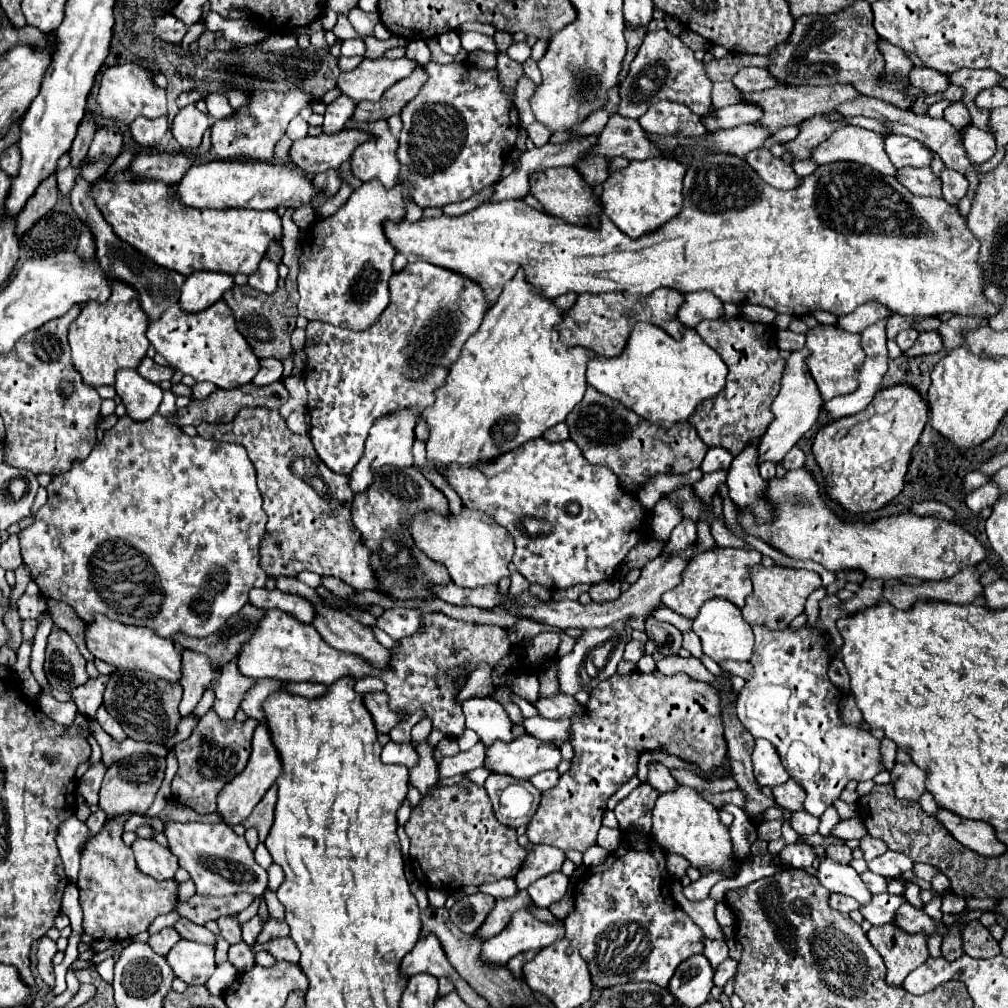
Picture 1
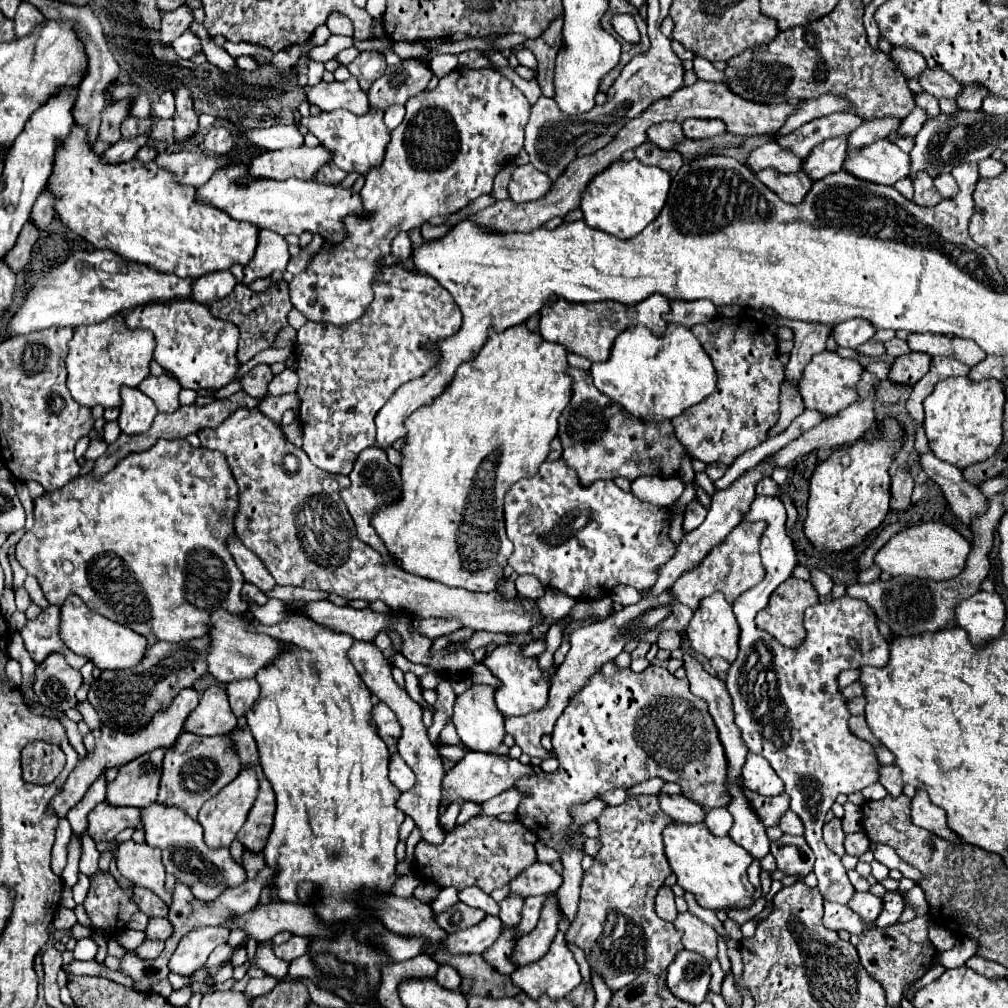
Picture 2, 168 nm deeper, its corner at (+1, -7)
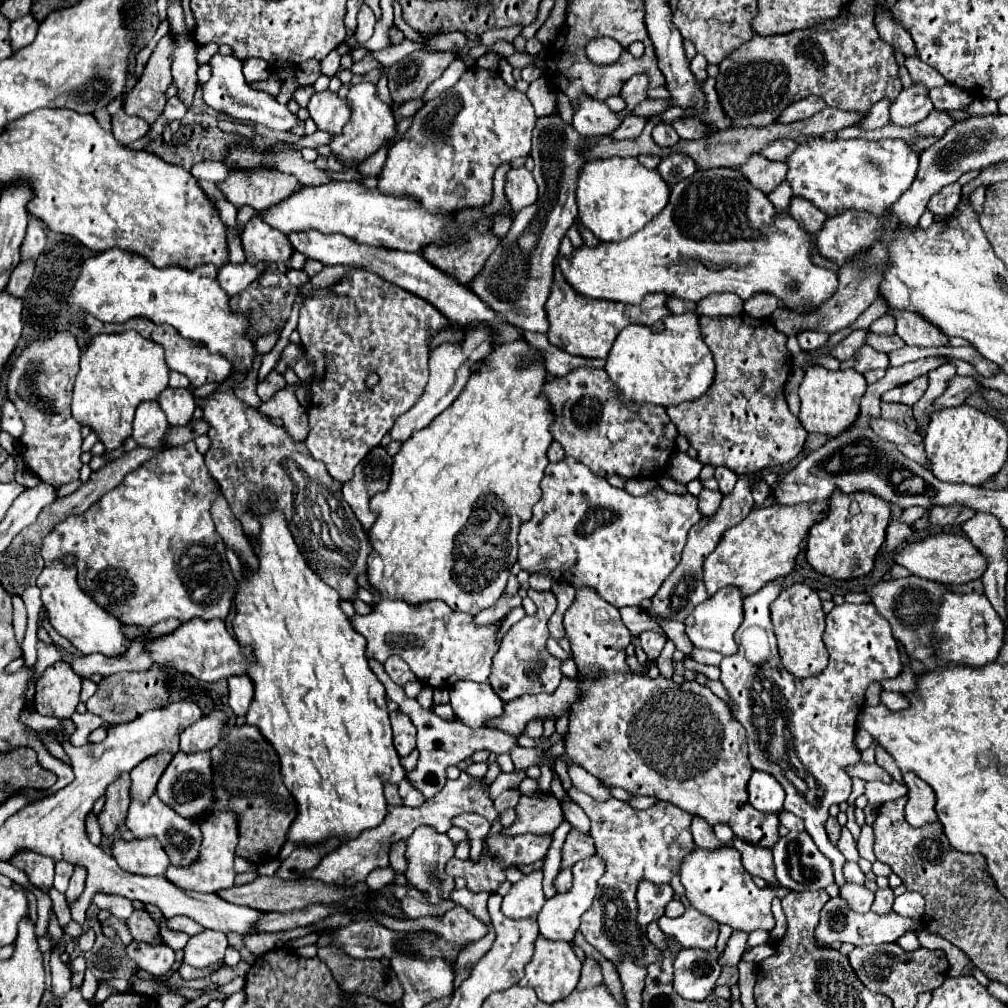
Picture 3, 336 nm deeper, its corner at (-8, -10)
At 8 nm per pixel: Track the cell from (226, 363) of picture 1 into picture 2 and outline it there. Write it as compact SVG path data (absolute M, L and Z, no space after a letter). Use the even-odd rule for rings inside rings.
M175 302L167 306L137 306L125 314L127 328L147 328L153 332L157 348L155 360L179 380L183 388L223 388L235 380L239 362L235 360L235 346L239 330L233 324L215 320L209 308L199 302Z

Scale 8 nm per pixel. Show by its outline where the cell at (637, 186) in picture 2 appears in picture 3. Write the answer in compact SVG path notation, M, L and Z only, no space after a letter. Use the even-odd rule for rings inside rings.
M608 157L582 167L576 199L578 219L600 241L624 241L650 223L668 205L670 187L656 169L646 169L634 157Z

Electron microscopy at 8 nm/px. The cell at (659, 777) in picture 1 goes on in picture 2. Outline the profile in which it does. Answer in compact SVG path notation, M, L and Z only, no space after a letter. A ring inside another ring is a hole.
M661 796L659 800L663 812L681 824L699 824L705 820L705 810L699 808L699 804L687 800L685 796Z

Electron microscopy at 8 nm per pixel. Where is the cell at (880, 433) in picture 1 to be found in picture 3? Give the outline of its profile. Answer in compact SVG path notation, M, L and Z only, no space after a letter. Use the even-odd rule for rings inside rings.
M836 491L826 507L826 517L814 523L808 531L808 551L806 559L818 573L830 575L834 579L862 577L872 571L874 557L886 539L886 527L890 523L890 503L872 495L870 491L856 491L844 495Z

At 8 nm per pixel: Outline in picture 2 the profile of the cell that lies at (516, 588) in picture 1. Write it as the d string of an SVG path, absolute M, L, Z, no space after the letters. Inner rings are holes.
M529 574L519 576L519 578L515 580L515 586L517 586L519 596L523 596L523 598L533 598L533 600L537 600L537 598L543 596L543 592L545 592L543 584L541 584L535 576L529 576Z

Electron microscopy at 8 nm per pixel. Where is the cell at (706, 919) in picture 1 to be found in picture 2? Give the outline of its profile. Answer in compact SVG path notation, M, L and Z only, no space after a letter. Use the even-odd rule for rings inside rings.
M671 824L663 830L663 840L671 870L677 876L677 884L685 892L691 892L701 908L725 910L729 908L729 904L733 904L733 908L747 910L753 906L755 888L747 878L751 856L747 856L743 848L729 840L729 836L713 836L705 824ZM729 878L733 878L733 882L729 882Z

